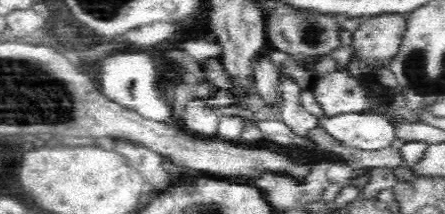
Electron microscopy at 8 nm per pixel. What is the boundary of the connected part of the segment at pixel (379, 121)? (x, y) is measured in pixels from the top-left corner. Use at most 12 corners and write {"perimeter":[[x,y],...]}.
{"perimeter":[[348,113],[318,120],[332,137],[362,151],[398,139],[386,118]]}

